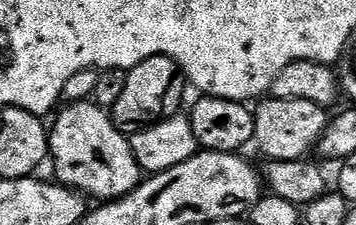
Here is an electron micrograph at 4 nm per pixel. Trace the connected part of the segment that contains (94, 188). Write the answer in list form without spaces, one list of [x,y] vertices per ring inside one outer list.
[[[71,102],[66,107],[63,113],[60,111],[54,117],[55,125],[52,123],[49,128],[49,160],[55,163],[54,179],[72,192],[82,192],[88,198],[96,196],[99,202],[116,200],[132,192],[141,183],[141,169],[135,160],[130,139],[116,130],[110,115],[98,104]]]

